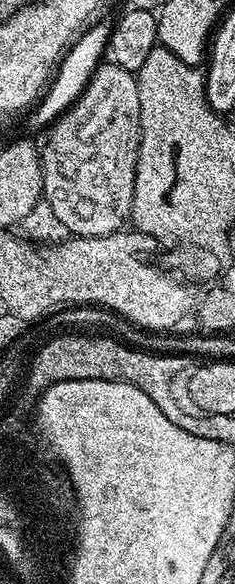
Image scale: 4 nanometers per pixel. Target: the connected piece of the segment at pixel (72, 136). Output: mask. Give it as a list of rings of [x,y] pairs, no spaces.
[[[106,60],[95,68],[94,75],[88,80],[82,95],[74,102],[57,121],[49,127],[46,138],[46,147],[43,145],[40,150],[42,160],[42,193],[44,201],[52,206],[56,217],[67,228],[70,236],[79,238],[91,238],[92,236],[108,236],[116,231],[123,229],[127,225],[132,208],[132,192],[136,184],[136,160],[138,159],[138,149],[140,148],[140,88],[138,87],[137,77],[131,71],[120,68],[114,62]]]

